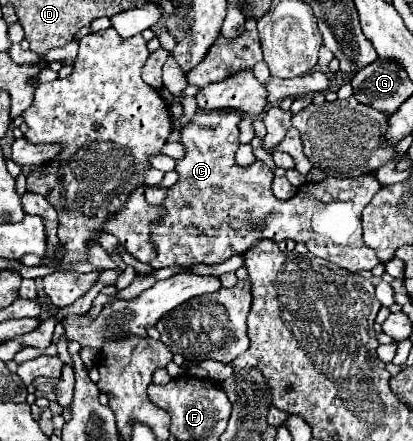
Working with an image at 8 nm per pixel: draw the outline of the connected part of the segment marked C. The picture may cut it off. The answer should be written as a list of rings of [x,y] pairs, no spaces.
[[[196,113],[194,119],[192,119],[192,123],[182,129],[182,139],[180,139],[180,143],[186,145],[186,155],[184,155],[180,161],[176,161],[176,171],[178,171],[180,179],[178,179],[178,183],[168,191],[166,199],[162,201],[162,205],[166,207],[166,217],[162,219],[162,223],[160,223],[158,227],[152,229],[152,233],[154,233],[152,239],[154,239],[154,245],[156,245],[158,257],[152,259],[150,267],[152,267],[152,269],[162,269],[162,267],[172,267],[172,265],[192,265],[192,263],[208,263],[208,265],[212,265],[212,263],[222,263],[222,261],[230,259],[232,255],[244,253],[244,251],[246,251],[248,247],[252,247],[258,239],[274,239],[274,241],[294,239],[296,243],[302,241],[302,243],[308,247],[308,251],[310,251],[312,255],[322,257],[322,259],[328,259],[330,263],[334,263],[334,265],[338,265],[338,267],[342,267],[342,269],[348,269],[348,271],[352,271],[352,273],[372,271],[372,269],[380,263],[380,259],[378,259],[376,251],[370,249],[370,247],[366,247],[364,241],[362,241],[362,221],[360,221],[360,215],[362,215],[364,207],[370,203],[372,195],[380,189],[380,183],[376,181],[376,177],[374,177],[374,175],[362,175],[362,177],[352,177],[352,179],[334,179],[334,177],[328,177],[328,179],[324,179],[324,181],[320,181],[320,183],[312,183],[312,181],[310,181],[310,183],[300,185],[300,187],[298,187],[298,193],[296,193],[292,199],[280,201],[280,199],[274,197],[274,193],[272,193],[272,189],[270,189],[270,185],[272,185],[272,173],[268,171],[268,167],[266,167],[262,161],[256,161],[256,163],[250,165],[250,167],[238,167],[238,165],[236,165],[234,153],[236,153],[236,149],[238,149],[238,145],[240,145],[240,143],[238,143],[238,123],[240,123],[240,117],[238,117],[236,113]]]

